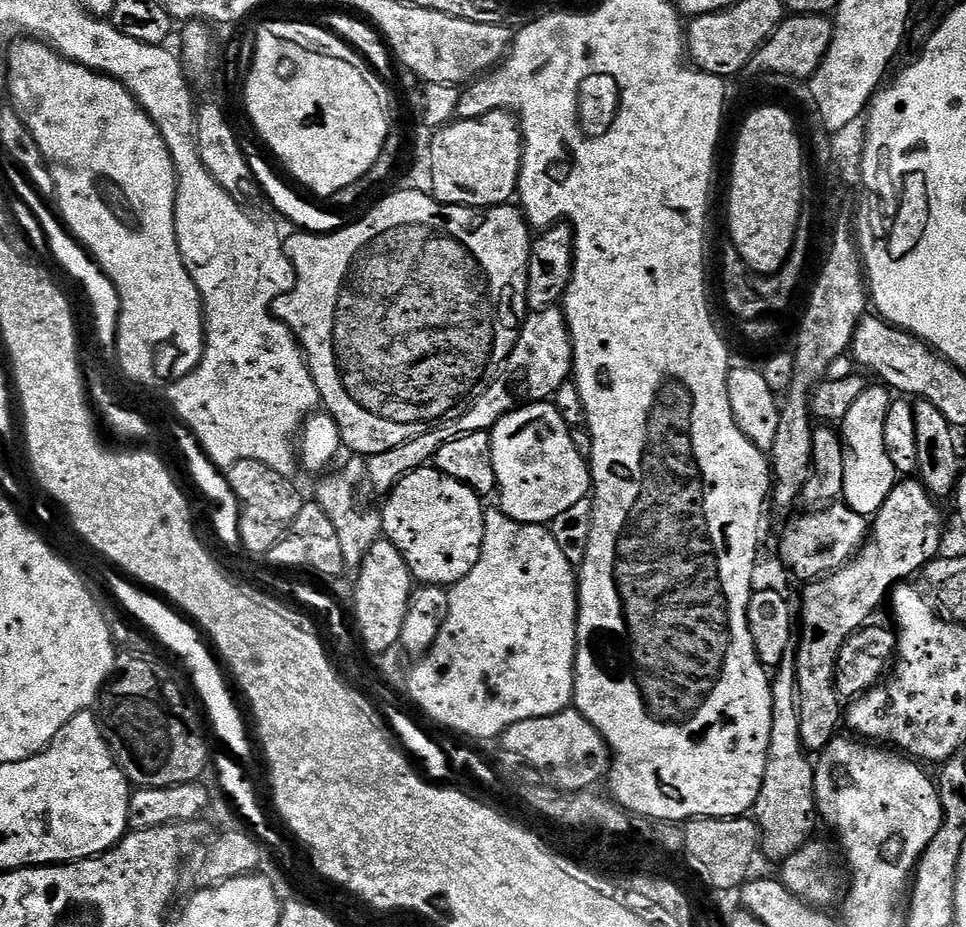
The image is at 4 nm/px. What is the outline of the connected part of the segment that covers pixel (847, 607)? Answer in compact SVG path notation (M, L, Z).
M904 478L892 487L886 502L877 510L870 524L870 535L855 558L836 572L821 576L807 585L804 601L798 606L798 647L794 652L796 662L796 695L800 706L800 733L805 749L819 754L828 743L837 739L836 727L842 724L842 700L836 694L836 659L842 646L852 633L869 623L868 615L889 599L897 584L913 579L912 575L923 570L931 560L941 555L940 543L944 540L944 516L933 496L916 478Z

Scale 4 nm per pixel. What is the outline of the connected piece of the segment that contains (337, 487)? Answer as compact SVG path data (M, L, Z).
M353 455L352 461L345 468L340 468L337 472L324 474L319 477L316 484L315 503L326 510L330 518L330 523L334 526L334 531L338 533L338 543L342 546L342 558L349 569L359 569L360 563L366 558L370 546L382 536L382 516L379 511L376 512L366 505L360 504L356 495L360 492L360 487L365 487L368 479L368 465L365 457Z

